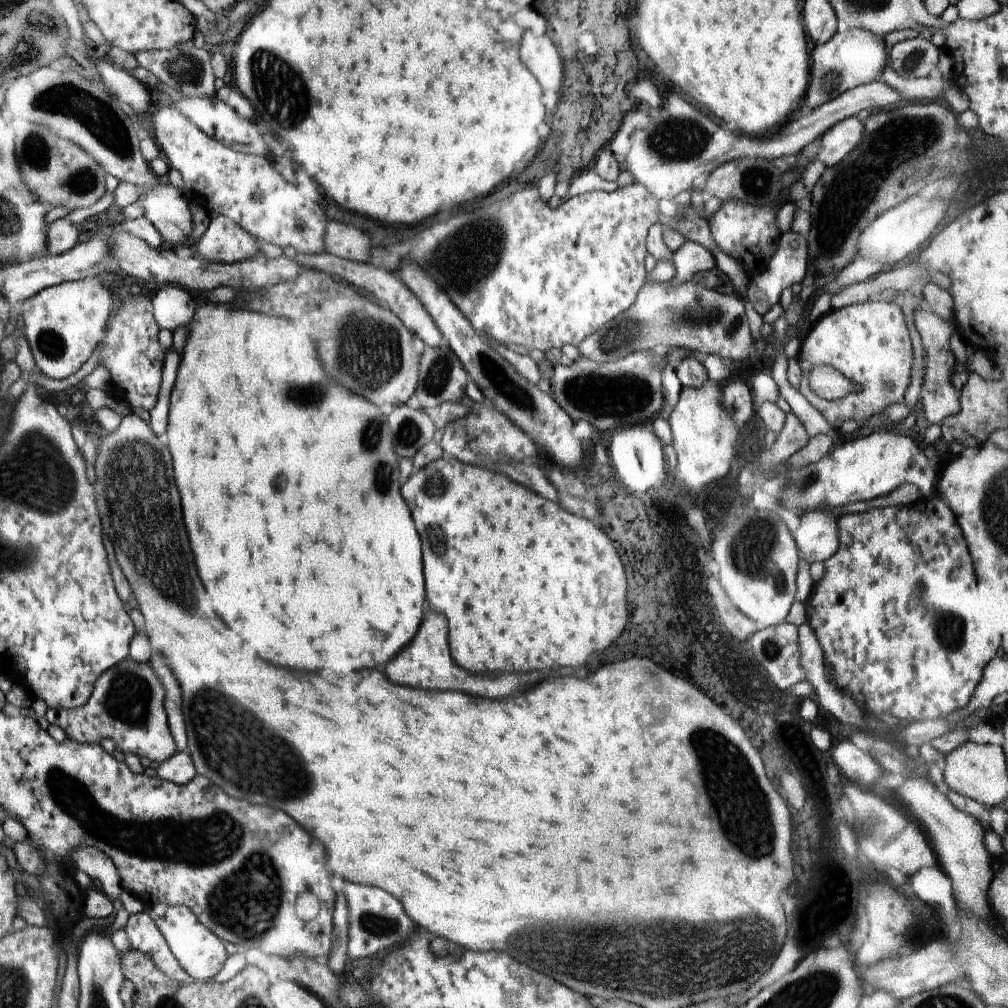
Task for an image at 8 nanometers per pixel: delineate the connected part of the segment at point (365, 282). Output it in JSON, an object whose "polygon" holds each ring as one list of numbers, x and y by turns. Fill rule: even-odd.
{"polygon":[[324,251,319,255,302,255,301,253,290,253,292,259,310,269,316,269,328,273,338,280,344,280,363,293,369,293,378,298,381,304,386,304,389,309,402,321,402,324,413,332,425,344,425,348,439,347,443,339,442,333,431,317,431,314,422,306,422,303,414,296,414,293,402,282,398,272,389,271,384,267,377,267,372,263,359,263]]}

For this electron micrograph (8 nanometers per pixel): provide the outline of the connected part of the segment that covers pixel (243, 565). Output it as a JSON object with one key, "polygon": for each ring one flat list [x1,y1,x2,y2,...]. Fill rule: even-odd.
{"polygon":[[198,300,193,321,183,347,177,368,176,380,170,391,167,431,164,440,168,442,176,484,182,498,184,524,196,552,196,568,206,592,214,598,216,614,234,630,234,608,236,608,236,632,244,638,242,642,254,650,256,656,270,664,308,670,334,682,342,676,352,676,360,668,380,668,392,660,404,648,420,620,424,616,424,572,422,572,422,550,420,536,416,534,410,510,400,496,399,456,393,447,391,428,387,416,380,407,363,396,352,394,334,380,322,368,316,352,314,338,304,330,300,319,290,320,252,309,245,309,232,303,210,303]]}

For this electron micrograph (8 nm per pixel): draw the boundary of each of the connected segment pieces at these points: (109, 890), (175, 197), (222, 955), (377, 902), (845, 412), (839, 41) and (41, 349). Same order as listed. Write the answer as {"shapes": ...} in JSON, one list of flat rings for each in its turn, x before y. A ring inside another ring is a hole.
{"shapes":[[[82,846,70,852,69,859,75,868,85,872,91,880,100,880,100,886,107,897,114,901,123,891,122,881,114,863,99,848]],[[159,180,154,188,141,192,144,218,155,225,164,243,172,249,183,246,192,236,193,220,183,191]],[[155,900,150,904,144,903,143,912,148,913,165,938,174,958,194,980,206,983,209,978,215,977,220,972,228,957,224,945,207,926,198,920,191,908,184,905,167,905]],[[349,880,342,882,342,894,346,897,349,916,349,941,347,942,348,958,368,958,378,954,380,950,386,950,390,946,398,946,409,938,415,925,411,918,406,916,402,904,388,896,388,892,370,888,370,886,358,886]],[[882,300,866,301,848,305,841,309,834,309,823,315,816,324,811,327,806,338,802,340,797,354,798,364,801,368,801,385,797,390,826,418,826,420,838,431,841,424,848,420,856,420,859,424,868,421,875,414,882,413,891,404,902,403,905,399,906,388,910,382,911,368,913,363,912,351,915,345,912,344,906,318,895,301,887,302],[813,366,833,366,839,370,858,390,847,394,838,401,829,401,816,396,810,385,808,377]],[[848,28,843,33,836,33,827,43,816,45,811,53,810,82,806,90,804,104,810,108,827,103,847,90,868,84,878,75,886,62,884,40,869,30]],[[98,278,78,279,66,281,55,287,46,287,32,299,28,299,19,307,22,320,24,320,24,330,26,338,34,357,37,369,41,374,58,380,68,377,68,374,80,370,80,366,92,356,96,346,100,344,104,336,104,326,111,314,112,297]]]}

